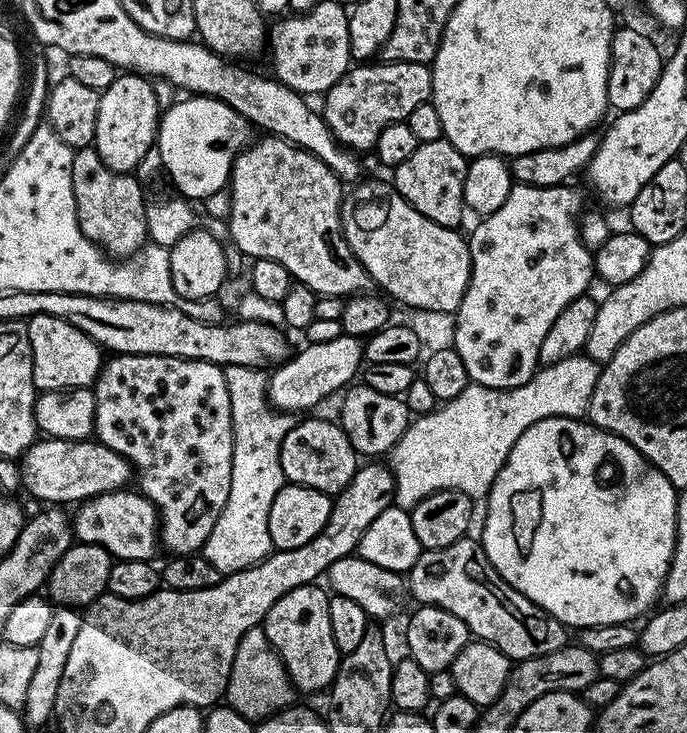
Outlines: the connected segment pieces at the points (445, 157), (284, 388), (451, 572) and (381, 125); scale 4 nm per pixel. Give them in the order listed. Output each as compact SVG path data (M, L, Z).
M446 139L419 143L410 158L394 168L396 193L407 204L414 206L418 214L438 222L438 226L459 229L460 219L466 216L464 207L464 187L469 157L463 156L455 146Z
M346 335L328 342L307 343L296 353L273 369L268 378L268 400L277 411L297 414L318 405L322 400L345 389L355 375L359 375L364 364L364 343L359 336Z
M472 538L459 540L445 548L421 551L418 562L407 573L406 588L411 599L413 596L417 600L417 605L429 604L450 610L450 614L466 622L475 639L494 645L513 662L545 656L563 648L570 640L566 625L507 584L498 570L494 570L490 558L486 558L483 544Z
M364 62L359 66L349 67L348 73L329 92L323 93L322 115L334 140L357 154L365 154L364 152L371 153L375 149L379 135L382 134L384 128L407 121L410 110L414 110L414 106L427 104L431 99L432 69L429 65L418 62L398 62L397 64Z

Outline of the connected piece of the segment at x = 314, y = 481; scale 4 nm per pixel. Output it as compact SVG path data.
M304 420L293 423L290 434L280 447L280 461L285 481L329 494L341 492L354 478L358 467L358 453L348 441L339 423L328 420Z

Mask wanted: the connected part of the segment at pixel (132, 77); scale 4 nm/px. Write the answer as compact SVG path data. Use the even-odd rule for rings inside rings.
M120 74L106 91L100 93L94 147L110 170L135 173L143 155L155 145L162 110L152 86L151 79L139 74Z

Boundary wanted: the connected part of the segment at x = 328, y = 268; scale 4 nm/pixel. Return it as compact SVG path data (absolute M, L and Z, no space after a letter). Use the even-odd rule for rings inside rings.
M274 135L249 143L244 151L236 155L232 163L230 187L230 210L226 217L232 240L245 257L252 260L282 262L297 284L305 284L317 296L339 296L351 298L364 294L373 287L368 272L358 262L344 237L340 221L342 182L314 154L302 150Z

